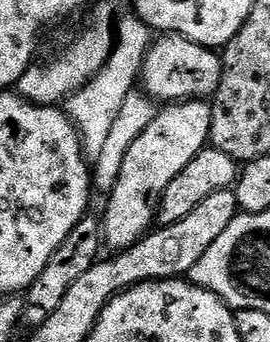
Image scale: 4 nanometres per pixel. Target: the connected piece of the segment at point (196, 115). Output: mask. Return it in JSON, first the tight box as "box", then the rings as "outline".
{"box":[101,99,210,253],"outline":[[[188,99],[184,103],[163,106],[155,114],[152,125],[132,141],[132,149],[124,157],[120,177],[110,192],[106,212],[101,212],[102,238],[111,252],[117,253],[135,247],[155,226],[156,212],[164,197],[164,189],[200,153],[210,141],[210,103]]]}

